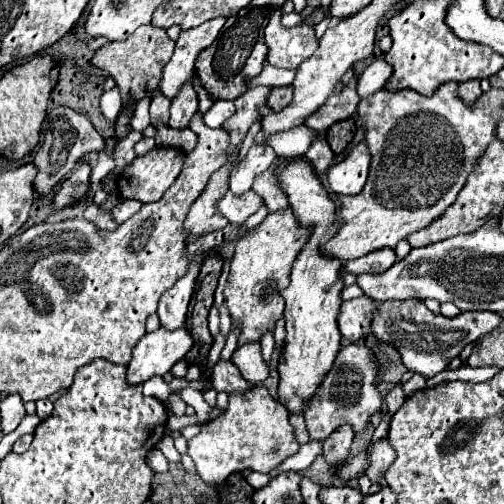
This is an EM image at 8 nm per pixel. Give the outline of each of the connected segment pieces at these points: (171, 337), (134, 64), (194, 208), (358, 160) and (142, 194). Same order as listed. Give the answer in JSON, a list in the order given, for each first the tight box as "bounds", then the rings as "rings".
[{"bounds":[127,329,193,385],"rings":[[[157,329],[147,333],[133,349],[127,365],[127,383],[139,385],[155,375],[165,375],[179,359],[185,357],[191,345],[193,339],[187,329],[177,329],[173,333]]]},{"bounds":[89,25,173,111],"rings":[[[143,25],[141,29],[131,33],[125,41],[111,41],[101,49],[97,49],[93,59],[89,59],[89,65],[105,71],[115,79],[123,101],[121,111],[125,111],[131,103],[137,103],[139,99],[147,97],[159,85],[161,69],[171,59],[171,53],[173,53],[173,41],[167,37],[167,33],[153,25]]]},{"bounds":[185,153,237,239],"rings":[[[237,153],[233,157],[229,157],[225,167],[221,167],[217,173],[213,173],[207,189],[191,205],[191,211],[185,219],[185,229],[187,229],[189,239],[205,237],[205,235],[209,235],[213,231],[219,231],[219,229],[229,225],[229,221],[225,221],[225,217],[221,217],[217,213],[215,201],[217,201],[217,197],[221,197],[221,193],[225,193],[229,189],[227,187],[227,177],[233,169],[235,159],[237,159]]]},{"bounds":[327,141,371,195],"rings":[[[361,141],[349,151],[349,155],[343,161],[329,167],[329,171],[327,171],[329,189],[337,195],[361,193],[361,189],[367,181],[369,163],[371,163],[369,149],[367,149],[365,141]]]},{"bounds":[117,147,185,203],"rings":[[[155,147],[147,155],[135,157],[119,175],[117,191],[121,199],[155,203],[183,169],[185,153],[173,147]]]}]

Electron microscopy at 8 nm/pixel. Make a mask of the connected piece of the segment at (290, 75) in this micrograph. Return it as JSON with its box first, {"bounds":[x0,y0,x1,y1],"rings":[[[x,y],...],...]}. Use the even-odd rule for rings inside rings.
{"bounds":[247,65,295,89],"rings":[[[263,65],[263,71],[257,77],[247,79],[247,89],[249,87],[285,87],[291,85],[295,79],[295,71],[293,69],[279,69],[273,65]]]}

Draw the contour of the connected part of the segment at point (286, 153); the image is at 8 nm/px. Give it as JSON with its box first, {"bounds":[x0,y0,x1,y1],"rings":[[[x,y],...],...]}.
{"bounds":[253,125,317,157],"rings":[[[297,125],[279,133],[265,133],[261,129],[253,141],[259,145],[269,145],[281,157],[301,157],[305,155],[305,149],[309,149],[313,139],[317,139],[317,135],[311,133],[311,129],[305,129],[305,125]]]}

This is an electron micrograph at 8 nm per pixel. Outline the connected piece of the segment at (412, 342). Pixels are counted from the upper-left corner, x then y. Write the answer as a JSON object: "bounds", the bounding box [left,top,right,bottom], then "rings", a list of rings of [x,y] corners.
{"bounds":[371,299,501,377],"rings":[[[417,299],[388,300],[373,313],[371,333],[383,341],[397,347],[403,365],[413,373],[421,373],[423,377],[433,377],[447,369],[451,359],[455,359],[465,343],[475,343],[481,335],[493,331],[501,323],[497,313],[489,311],[463,311],[455,317],[443,317],[425,307],[425,303]]]}

